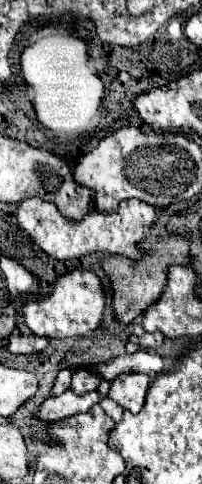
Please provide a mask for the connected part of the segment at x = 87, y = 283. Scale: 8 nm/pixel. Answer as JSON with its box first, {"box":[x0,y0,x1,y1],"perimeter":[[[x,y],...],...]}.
{"box":[22,270,106,340],"perimeter":[[[72,270],[56,280],[54,290],[48,298],[26,302],[22,306],[22,312],[26,326],[36,336],[52,340],[52,338],[82,338],[94,332],[96,328],[100,328],[104,308],[106,308],[106,290],[100,278],[88,270]]]}

